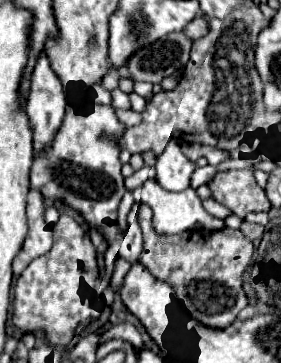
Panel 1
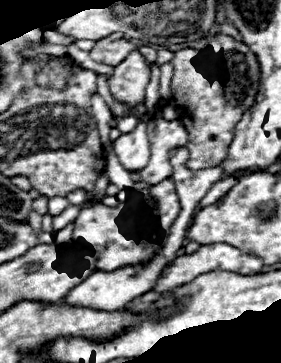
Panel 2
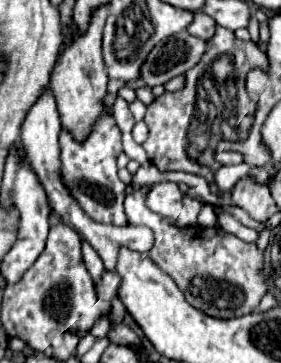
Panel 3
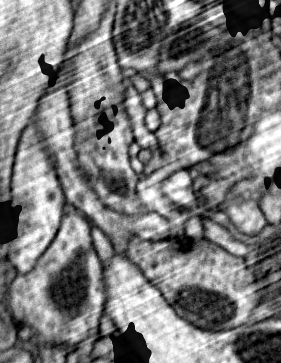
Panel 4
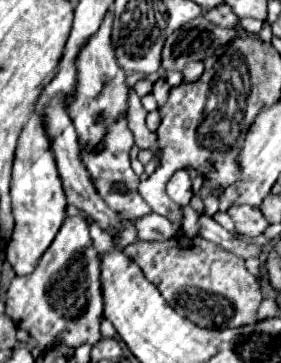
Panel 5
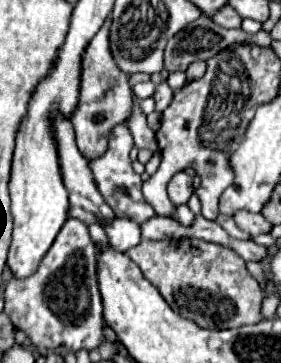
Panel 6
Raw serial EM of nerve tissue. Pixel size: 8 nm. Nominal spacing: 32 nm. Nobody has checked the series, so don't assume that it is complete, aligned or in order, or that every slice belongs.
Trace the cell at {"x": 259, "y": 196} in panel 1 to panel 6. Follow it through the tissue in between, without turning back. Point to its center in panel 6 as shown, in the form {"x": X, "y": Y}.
{"x": 253, "y": 224}

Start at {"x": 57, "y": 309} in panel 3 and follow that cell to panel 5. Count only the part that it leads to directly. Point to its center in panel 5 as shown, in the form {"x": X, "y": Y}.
{"x": 61, "y": 304}

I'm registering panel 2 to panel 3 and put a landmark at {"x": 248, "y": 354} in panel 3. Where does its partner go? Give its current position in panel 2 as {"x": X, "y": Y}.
{"x": 280, "y": 26}

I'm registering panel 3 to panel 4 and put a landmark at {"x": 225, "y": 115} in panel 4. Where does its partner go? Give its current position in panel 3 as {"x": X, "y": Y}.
{"x": 214, "y": 128}

